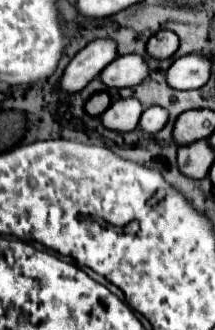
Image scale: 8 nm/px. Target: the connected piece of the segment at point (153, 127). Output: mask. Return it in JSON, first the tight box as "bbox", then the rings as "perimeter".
{"bbox":[139,106,169,134],"perimeter":[[[151,106],[151,108],[143,110],[141,120],[139,120],[139,128],[147,134],[155,134],[165,126],[167,118],[169,118],[167,110],[163,110],[161,106]]]}

